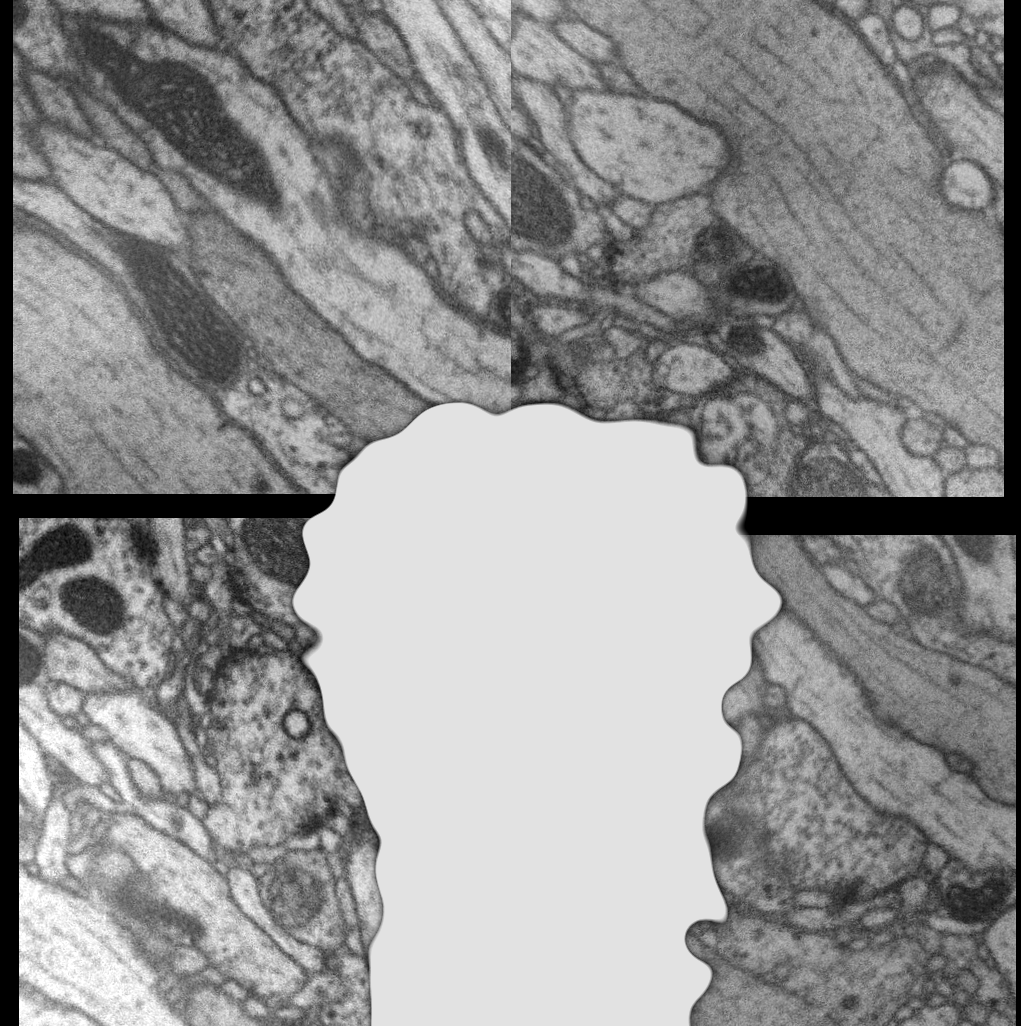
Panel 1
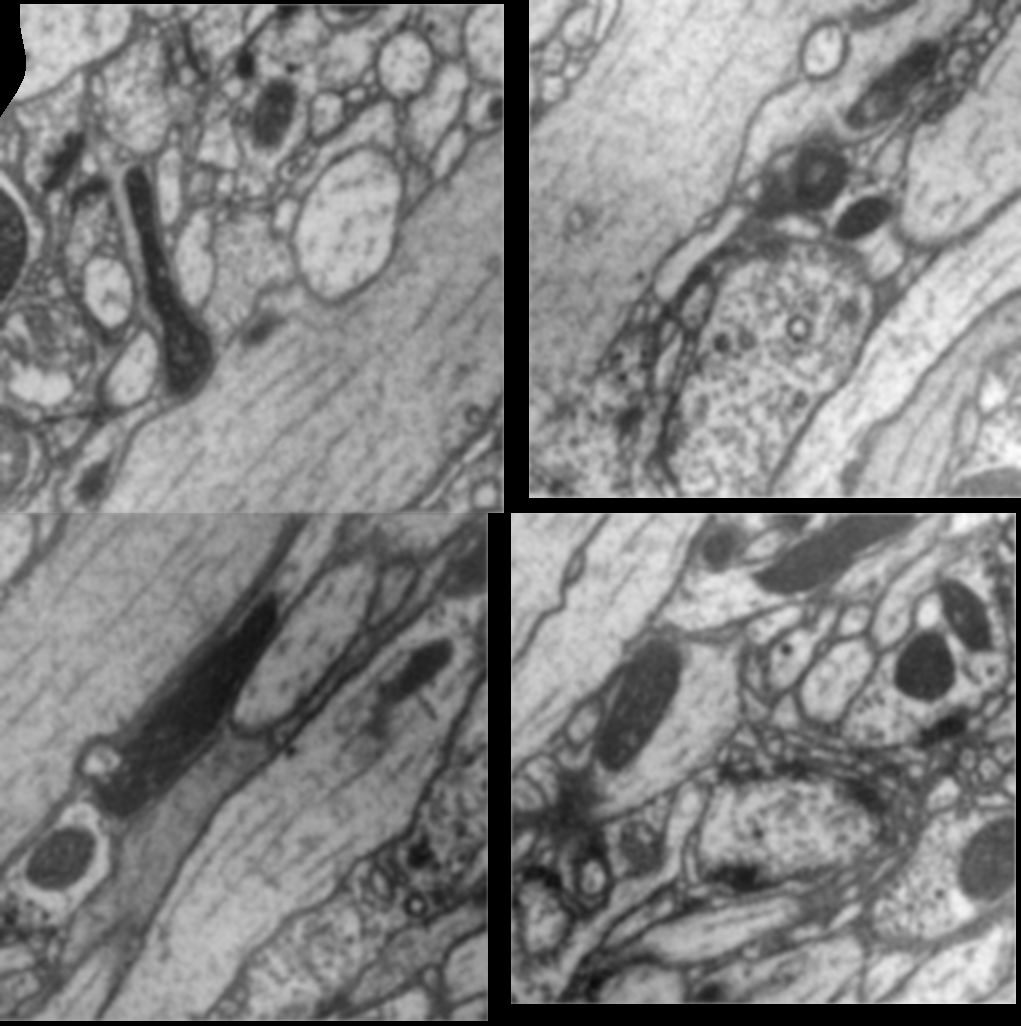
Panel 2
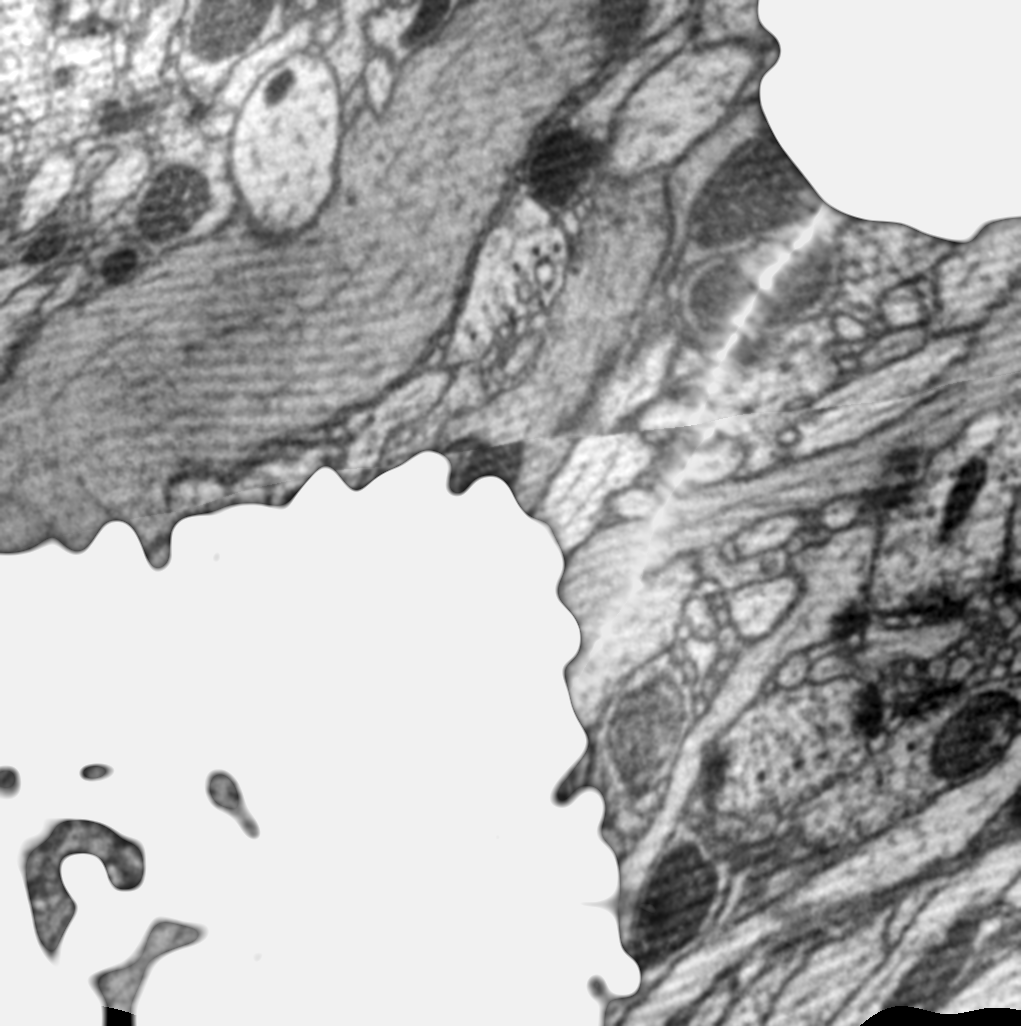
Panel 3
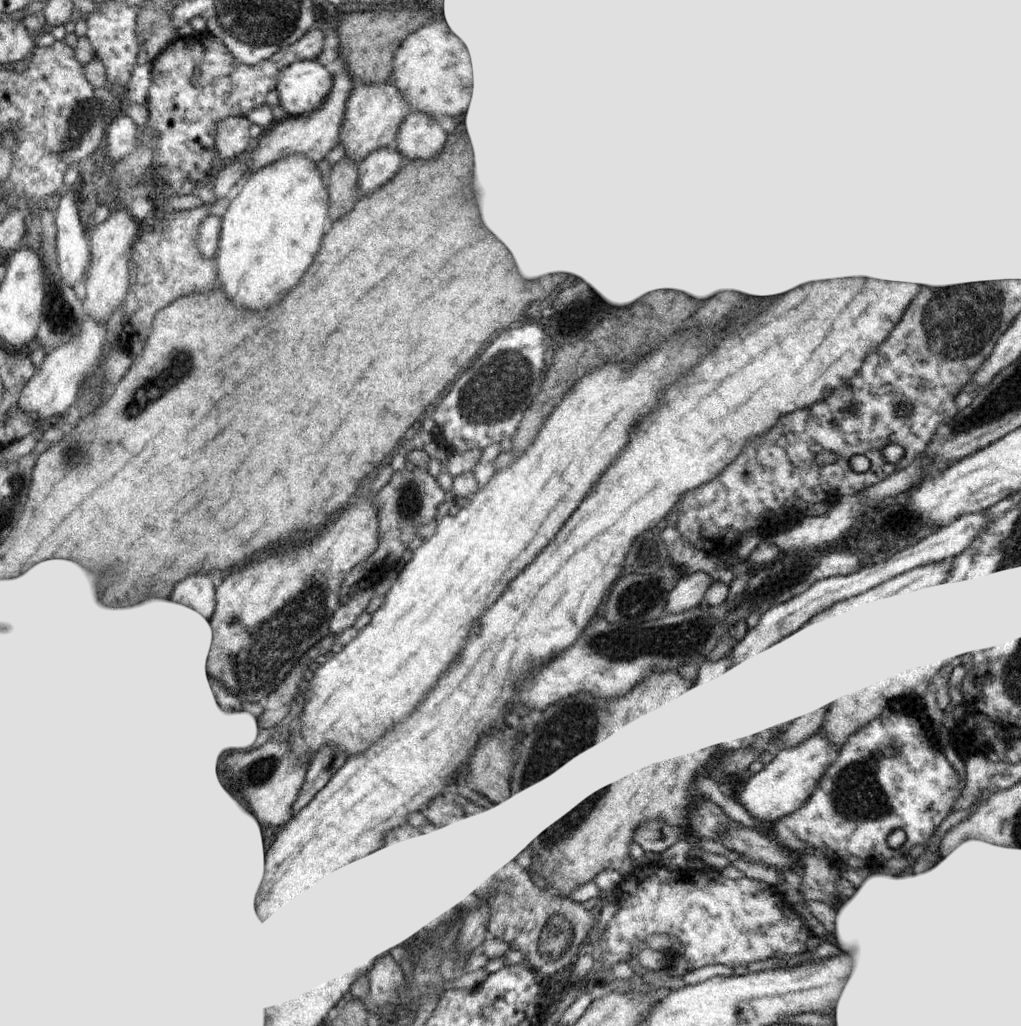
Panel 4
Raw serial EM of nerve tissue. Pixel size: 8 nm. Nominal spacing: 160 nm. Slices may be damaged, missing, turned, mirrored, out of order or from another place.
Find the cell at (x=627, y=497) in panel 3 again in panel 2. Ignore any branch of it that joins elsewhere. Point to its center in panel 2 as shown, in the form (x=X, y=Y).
(x=761, y=632)

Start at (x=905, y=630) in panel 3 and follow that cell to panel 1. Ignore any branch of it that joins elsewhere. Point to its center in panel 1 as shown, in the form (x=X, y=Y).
(x=169, y=565)

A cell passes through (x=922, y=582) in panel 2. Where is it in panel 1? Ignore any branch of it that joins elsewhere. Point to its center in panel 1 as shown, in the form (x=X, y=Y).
(x=69, y=660)

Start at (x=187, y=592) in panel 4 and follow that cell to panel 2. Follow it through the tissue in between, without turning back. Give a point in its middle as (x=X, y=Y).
(x=826, y=53)

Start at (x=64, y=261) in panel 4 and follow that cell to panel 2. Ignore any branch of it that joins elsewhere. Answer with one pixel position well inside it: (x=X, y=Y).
(x=170, y=167)

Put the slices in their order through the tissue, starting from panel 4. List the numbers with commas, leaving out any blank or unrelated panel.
4, 2, 1, 3

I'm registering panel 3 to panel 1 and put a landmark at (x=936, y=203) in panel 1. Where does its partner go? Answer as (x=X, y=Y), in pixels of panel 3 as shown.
(x=169, y=439)

